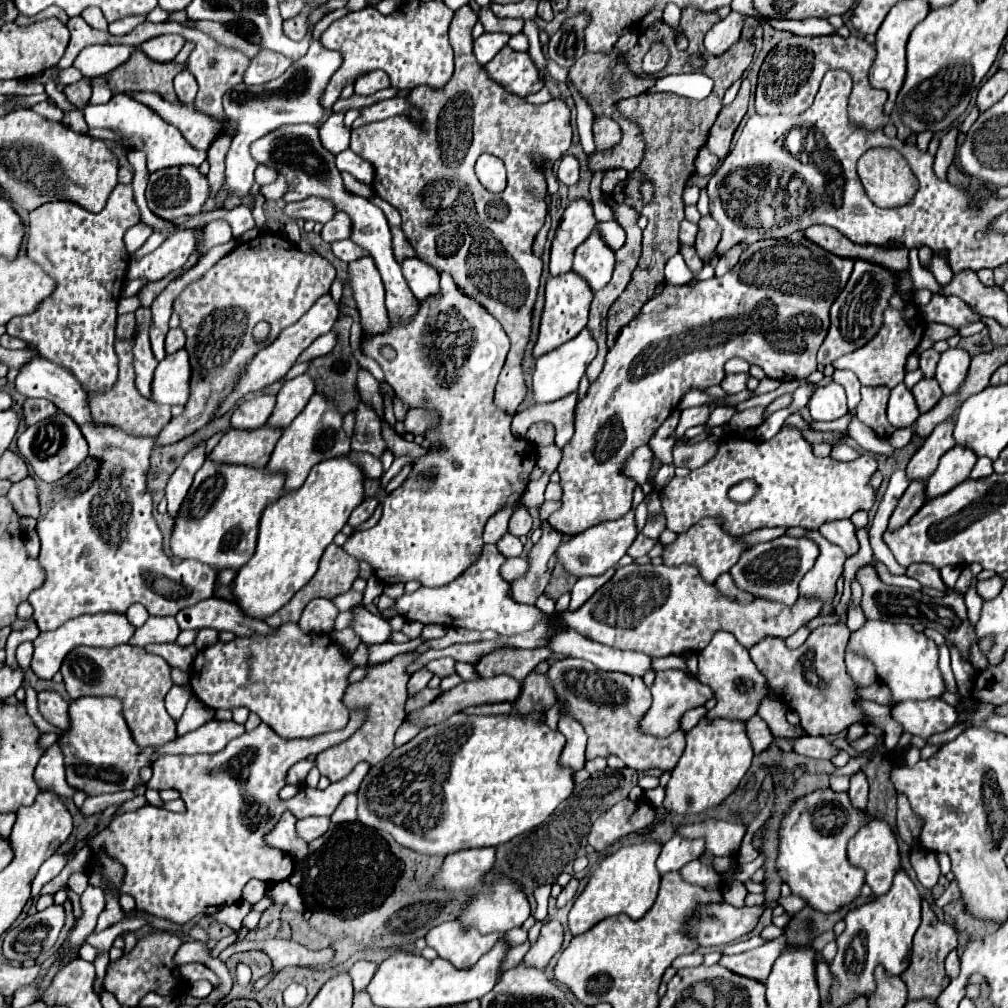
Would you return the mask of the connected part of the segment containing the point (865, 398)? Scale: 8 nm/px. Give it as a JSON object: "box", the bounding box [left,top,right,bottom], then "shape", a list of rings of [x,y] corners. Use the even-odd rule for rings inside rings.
{"box":[856,386,896,438],"shape":[[[880,386],[880,388],[862,388],[862,400],[856,406],[856,416],[860,422],[870,426],[876,436],[888,438],[896,430],[888,420],[886,420],[886,404],[888,404],[890,390]]]}

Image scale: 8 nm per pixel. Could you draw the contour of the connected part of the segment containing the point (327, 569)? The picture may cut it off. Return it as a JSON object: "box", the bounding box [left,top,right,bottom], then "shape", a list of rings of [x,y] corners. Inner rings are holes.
{"box":[268,544,358,628],"shape":[[[332,544],[328,546],[328,550],[324,550],[322,554],[322,560],[320,560],[320,566],[318,566],[318,572],[316,572],[316,578],[312,578],[312,582],[308,582],[308,586],[304,586],[304,590],[298,590],[294,596],[292,596],[292,602],[288,602],[288,606],[282,606],[276,614],[272,614],[272,618],[268,618],[268,626],[276,628],[280,624],[286,624],[286,622],[298,622],[300,616],[302,616],[302,610],[306,608],[306,604],[314,598],[328,598],[328,600],[334,600],[338,594],[344,594],[352,588],[352,582],[356,580],[358,576],[358,560],[352,558],[350,554],[346,554],[340,546]]]}

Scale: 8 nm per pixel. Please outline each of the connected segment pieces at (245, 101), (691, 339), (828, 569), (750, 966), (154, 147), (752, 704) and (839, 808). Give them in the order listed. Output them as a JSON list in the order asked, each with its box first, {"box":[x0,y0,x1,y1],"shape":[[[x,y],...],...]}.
[{"box":[218,40,340,208],"shape":[[[320,40],[310,42],[310,50],[304,58],[296,60],[280,78],[264,84],[264,86],[246,86],[238,84],[234,90],[224,94],[224,114],[238,122],[239,132],[232,139],[225,159],[226,188],[218,194],[218,206],[224,208],[230,190],[234,190],[242,200],[248,198],[250,188],[255,182],[254,171],[259,165],[250,154],[250,145],[256,138],[278,130],[284,124],[302,124],[302,122],[318,122],[324,116],[324,108],[320,106],[320,96],[324,86],[332,76],[332,68],[340,66],[340,56],[332,50],[326,50]]]},{"box":[548,232,854,534],"shape":[[[796,232],[792,236],[786,236],[786,238],[780,238],[780,240],[760,240],[760,242],[754,242],[750,244],[738,264],[728,272],[724,274],[722,278],[710,278],[710,280],[704,280],[704,282],[696,282],[696,286],[674,286],[674,284],[666,284],[664,290],[652,298],[648,304],[644,304],[644,308],[640,310],[640,314],[628,324],[622,328],[616,344],[610,348],[608,356],[606,356],[606,364],[600,372],[600,376],[596,378],[596,382],[590,384],[586,396],[582,400],[578,400],[578,406],[576,406],[576,432],[572,436],[572,440],[564,446],[564,456],[562,456],[562,462],[558,466],[558,474],[560,474],[560,486],[562,486],[562,498],[560,498],[560,508],[556,512],[550,514],[548,522],[554,530],[562,532],[562,534],[580,534],[584,532],[586,528],[590,526],[596,526],[600,522],[606,522],[606,520],[618,520],[622,518],[630,508],[632,508],[632,494],[634,494],[634,488],[636,488],[636,482],[622,476],[620,470],[622,470],[622,464],[624,460],[632,454],[634,448],[638,448],[640,444],[648,444],[648,440],[652,438],[652,434],[662,426],[662,422],[676,410],[680,398],[684,396],[684,392],[688,392],[690,388],[708,388],[708,386],[714,386],[714,384],[720,384],[722,378],[724,378],[724,364],[730,360],[730,358],[744,358],[748,360],[750,364],[756,364],[760,366],[768,378],[774,378],[774,380],[782,380],[782,382],[788,382],[788,380],[798,380],[798,378],[806,378],[810,376],[812,372],[816,372],[816,352],[822,344],[822,340],[826,338],[826,332],[828,332],[828,310],[832,306],[832,302],[836,300],[836,296],[842,292],[842,288],[846,286],[848,278],[850,278],[850,272],[852,272],[852,266],[854,262],[850,258],[840,258],[840,256],[834,256],[830,252],[826,252],[824,248],[820,248],[818,244],[814,244],[812,240],[808,240],[802,232]]]},{"box":[800,536,844,616],"shape":[[[820,536],[820,556],[814,568],[800,582],[800,596],[820,598],[824,602],[824,608],[820,612],[822,616],[830,614],[830,606],[836,594],[836,580],[844,570],[844,562],[844,552]]]},{"box":[720,928,788,982],"shape":[[[786,928],[782,932],[782,936],[778,936],[772,942],[766,942],[764,946],[744,952],[744,954],[736,954],[736,956],[722,956],[720,964],[726,966],[728,970],[746,976],[746,978],[756,978],[756,982],[766,982],[774,960],[782,954],[784,946],[788,944],[788,936],[786,936]]]},{"box":[84,94,207,174],"shape":[[[114,94],[108,104],[88,106],[84,110],[84,120],[86,120],[88,128],[112,128],[112,130],[124,132],[124,138],[122,138],[122,142],[117,143],[117,146],[126,152],[128,149],[135,149],[135,146],[144,150],[148,154],[148,172],[150,174],[156,170],[173,166],[189,164],[199,167],[207,157],[206,152],[192,148],[181,132],[172,124],[164,122],[148,106],[144,106],[136,100],[130,100],[126,94]]]},{"box":[698,632,770,722],"shape":[[[728,632],[714,634],[704,652],[698,654],[698,680],[710,686],[716,698],[716,706],[706,714],[708,718],[730,718],[730,720],[736,718],[746,722],[758,712],[758,706],[762,704],[770,690],[764,674],[760,674],[748,650],[740,646],[736,638]]]},{"box":[776,788,872,914],"shape":[[[828,788],[800,798],[782,822],[780,854],[776,860],[778,874],[792,888],[792,894],[804,898],[810,908],[822,914],[832,914],[852,904],[864,886],[864,870],[848,862],[846,844],[868,820],[872,816],[852,808],[846,792],[838,794]]]}]

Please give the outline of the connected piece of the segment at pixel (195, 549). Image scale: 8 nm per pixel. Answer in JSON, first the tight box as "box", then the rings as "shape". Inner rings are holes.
{"box":[172,460,284,570],"shape":[[[206,460],[204,466],[196,472],[194,484],[176,516],[176,526],[172,532],[172,552],[174,556],[186,560],[194,558],[200,562],[206,562],[214,570],[240,570],[254,554],[256,548],[256,536],[258,536],[258,522],[262,510],[274,502],[280,496],[280,490],[284,488],[284,472],[272,472],[268,468],[250,468],[240,464],[218,464],[214,460]]]}

